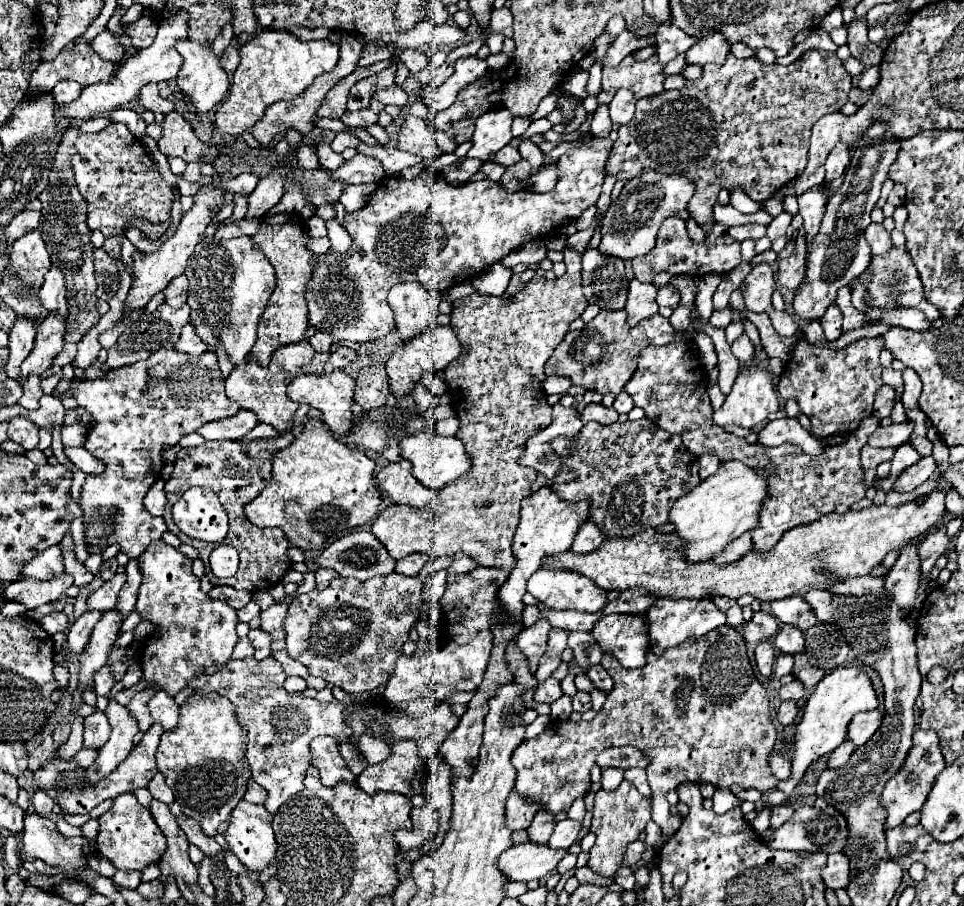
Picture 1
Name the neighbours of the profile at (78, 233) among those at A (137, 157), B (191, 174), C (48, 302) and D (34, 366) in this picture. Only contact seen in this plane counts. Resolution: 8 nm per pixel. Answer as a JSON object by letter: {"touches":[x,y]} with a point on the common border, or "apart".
{"A":{"touches":[77,185]},"B":"apart","C":{"touches":[64,287]},"D":{"touches":[64,329]}}

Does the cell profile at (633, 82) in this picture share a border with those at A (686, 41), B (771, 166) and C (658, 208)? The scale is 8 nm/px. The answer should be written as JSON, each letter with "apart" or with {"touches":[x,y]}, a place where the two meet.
{"A":{"touches":[658,60]},"B":{"touches":[650,95]},"C":"apart"}

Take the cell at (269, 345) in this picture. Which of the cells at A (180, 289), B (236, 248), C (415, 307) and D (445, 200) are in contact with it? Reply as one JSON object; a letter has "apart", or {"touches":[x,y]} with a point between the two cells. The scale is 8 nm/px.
{"A":"apart","B":{"touches":[270,294]},"C":"apart","D":{"touches":[307,290]}}

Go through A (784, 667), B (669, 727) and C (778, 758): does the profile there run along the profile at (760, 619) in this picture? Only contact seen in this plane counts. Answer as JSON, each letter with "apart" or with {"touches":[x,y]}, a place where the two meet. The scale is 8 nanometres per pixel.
{"A":"apart","B":{"touches":[742,636]},"C":"apart"}

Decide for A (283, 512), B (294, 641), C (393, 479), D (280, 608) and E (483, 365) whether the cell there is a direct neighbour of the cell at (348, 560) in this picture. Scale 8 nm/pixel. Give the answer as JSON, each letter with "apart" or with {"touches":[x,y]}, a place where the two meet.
{"A":{"touches":[337,538]},"B":{"touches":[367,579]},"C":"apart","D":"apart","E":{"touches":[383,545]}}

